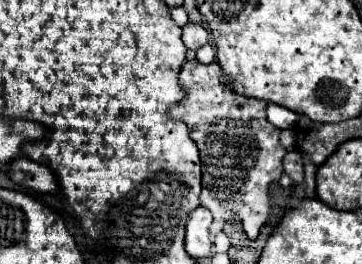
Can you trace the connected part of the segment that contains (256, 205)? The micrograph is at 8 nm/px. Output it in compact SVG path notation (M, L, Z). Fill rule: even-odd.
M197 60L185 62L179 74L185 98L171 106L169 114L187 124L195 140L203 164L203 192L201 206L213 214L217 232L233 220L241 224L249 240L259 236L259 228L269 220L269 184L283 174L281 158L285 148L279 142L281 130L267 120L267 102L241 96L225 82L217 62L203 66Z

